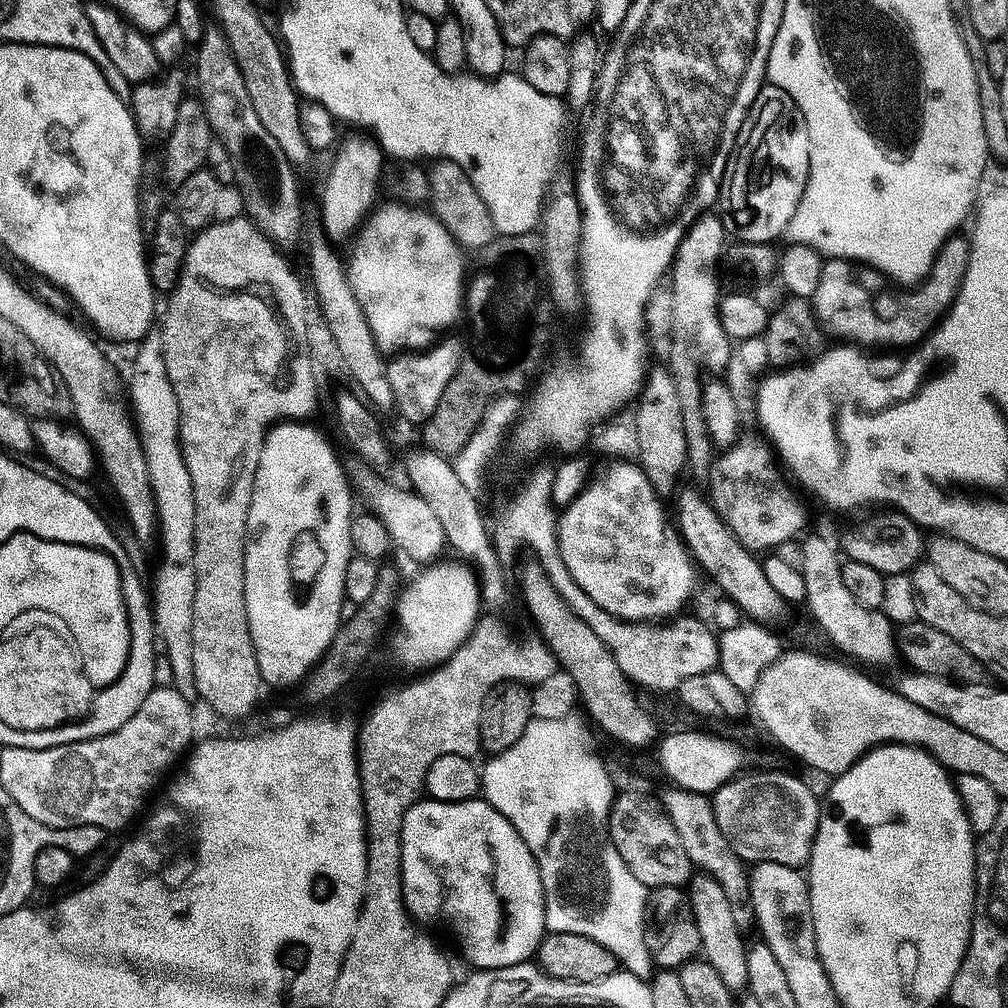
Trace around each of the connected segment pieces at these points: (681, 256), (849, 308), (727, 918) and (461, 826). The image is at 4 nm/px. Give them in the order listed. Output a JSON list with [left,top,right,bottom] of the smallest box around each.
[[668,214,734,478],[810,239,972,350],[690,875,748,993],[400,798,548,972]]

